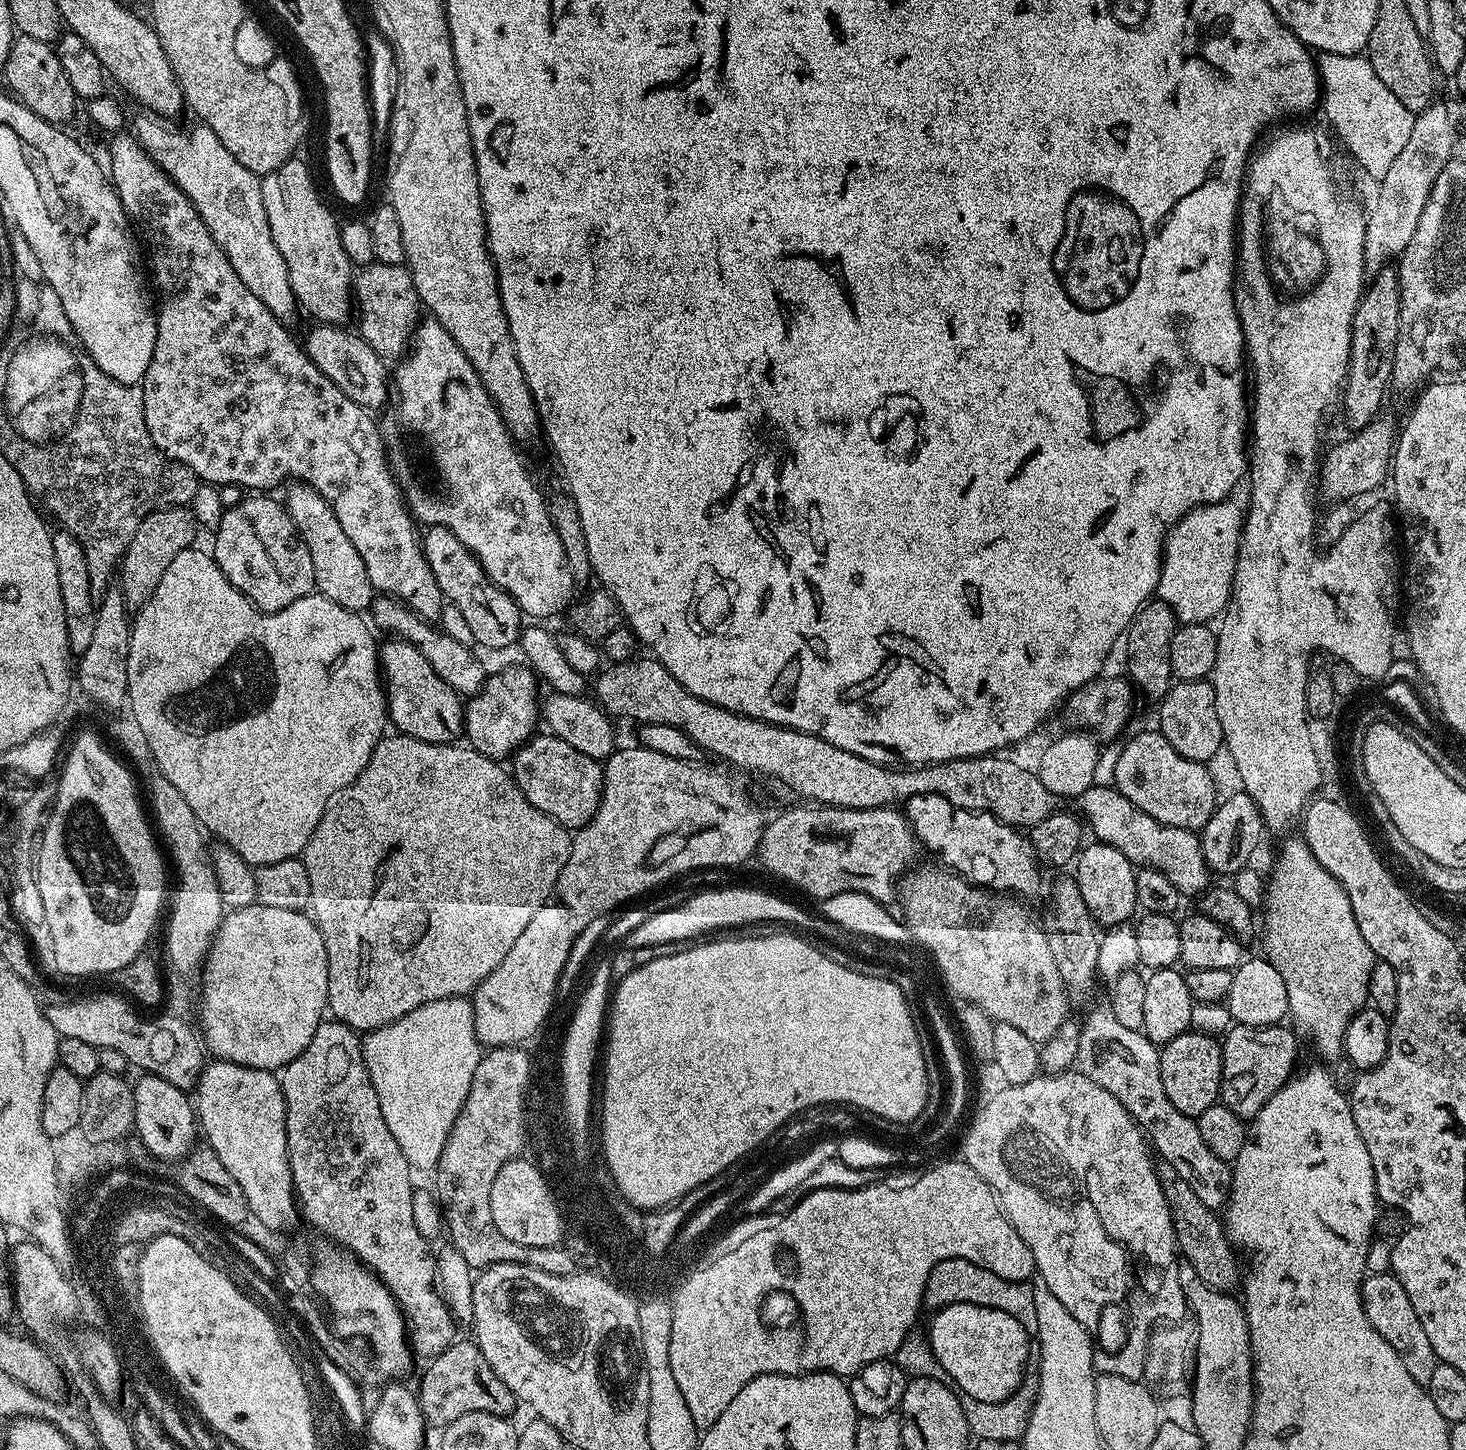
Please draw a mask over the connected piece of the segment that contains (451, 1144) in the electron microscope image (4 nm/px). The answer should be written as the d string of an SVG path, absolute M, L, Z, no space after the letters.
M512 1046L489 1047L481 1055L470 1082L470 1094L466 1094L466 1102L436 1163L434 1195L443 1213L446 1236L452 1239L449 1240L451 1247L456 1248L474 1270L510 1262L534 1266L546 1270L546 1274L573 1276L578 1270L578 1260L571 1251L563 1252L560 1246L531 1248L510 1242L510 1238L504 1237L498 1226L494 1226L494 1214L490 1214L490 1190L494 1186L492 1172L500 1172L496 1168L496 1159L500 1156L496 1140L508 1136L508 1128L520 1128L520 1097L528 1073L529 1063Z

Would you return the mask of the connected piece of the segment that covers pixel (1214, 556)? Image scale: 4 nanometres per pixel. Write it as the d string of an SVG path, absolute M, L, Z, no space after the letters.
M1229 498L1191 508L1168 533L1164 542L1164 562L1160 565L1160 585L1155 595L1171 606L1180 624L1208 624L1227 609L1232 598L1232 579L1245 519L1245 505L1241 501L1239 504L1236 498Z

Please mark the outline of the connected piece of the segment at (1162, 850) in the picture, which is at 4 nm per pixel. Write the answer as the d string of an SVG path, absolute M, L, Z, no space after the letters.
M1093 785L1090 790L1083 792L1078 804L1086 816L1090 828L1099 843L1114 846L1121 850L1133 865L1153 867L1173 882L1181 895L1198 896L1209 887L1212 878L1201 852L1200 837L1196 832L1182 827L1166 826L1150 817L1144 810L1138 809L1125 795L1122 795L1114 786Z

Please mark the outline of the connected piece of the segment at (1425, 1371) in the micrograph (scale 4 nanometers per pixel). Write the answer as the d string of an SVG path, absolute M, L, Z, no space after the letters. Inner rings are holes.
M1391 1271L1368 1274L1364 1277L1362 1295L1364 1313L1370 1318L1374 1330L1378 1330L1378 1334L1382 1334L1382 1338L1386 1338L1390 1346L1394 1346L1406 1370L1410 1370L1410 1378L1425 1386L1431 1385L1438 1363L1434 1346L1430 1346L1430 1338L1426 1338L1426 1330L1422 1330L1422 1322L1418 1322L1418 1314L1414 1314L1414 1306L1410 1306L1410 1297L1406 1295L1402 1282L1398 1282Z

